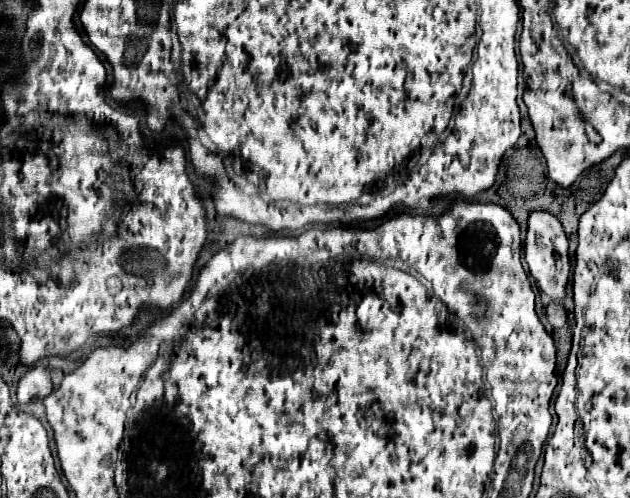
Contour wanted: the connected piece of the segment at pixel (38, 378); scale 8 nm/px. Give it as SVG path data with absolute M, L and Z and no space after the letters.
M39 361L33 369L29 369L17 387L19 403L29 403L33 399L45 399L53 391L51 369L43 361Z

